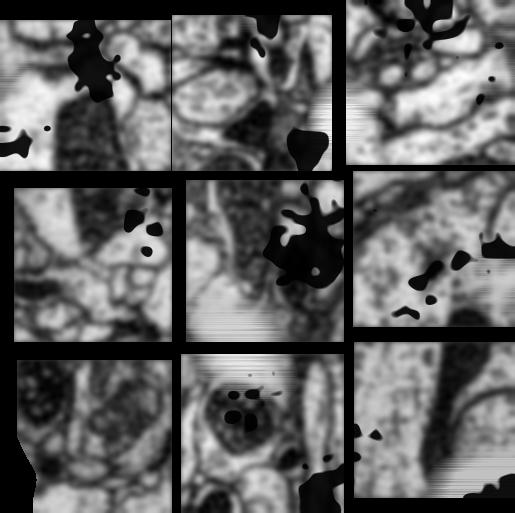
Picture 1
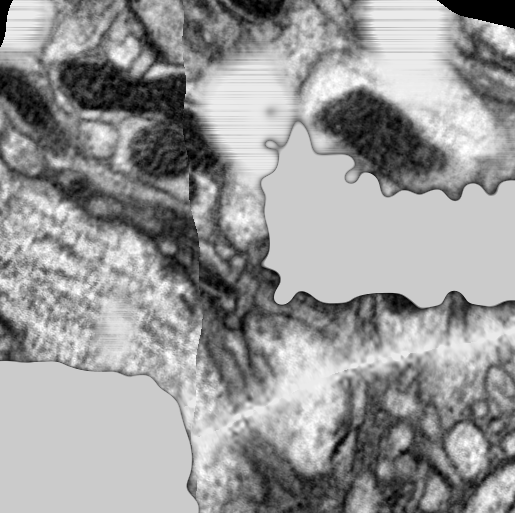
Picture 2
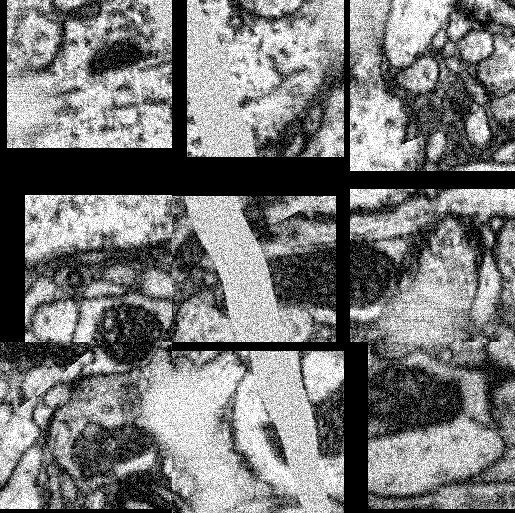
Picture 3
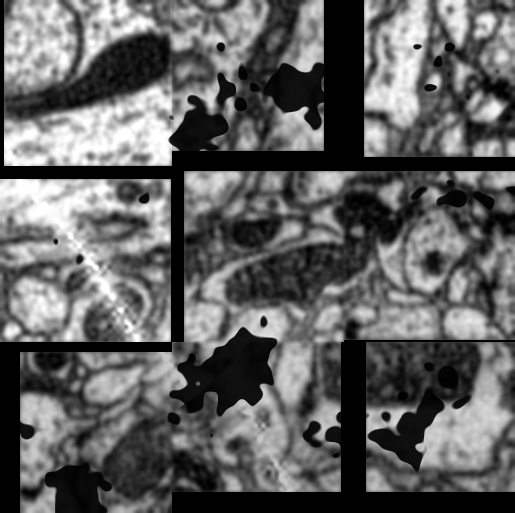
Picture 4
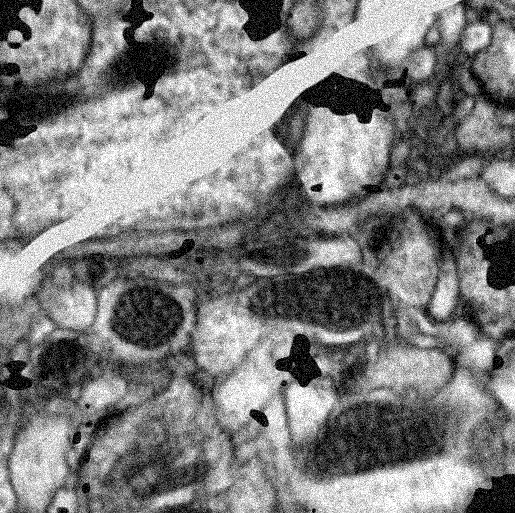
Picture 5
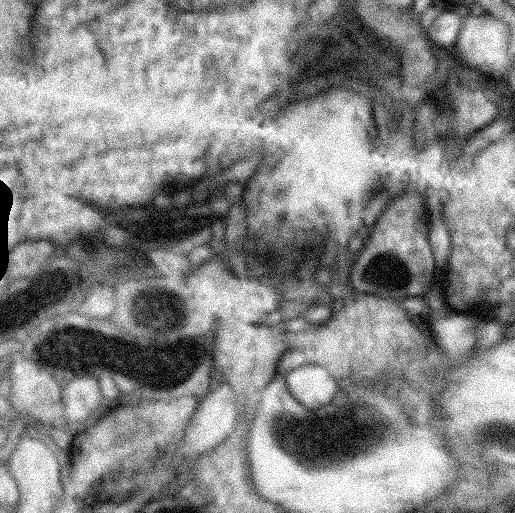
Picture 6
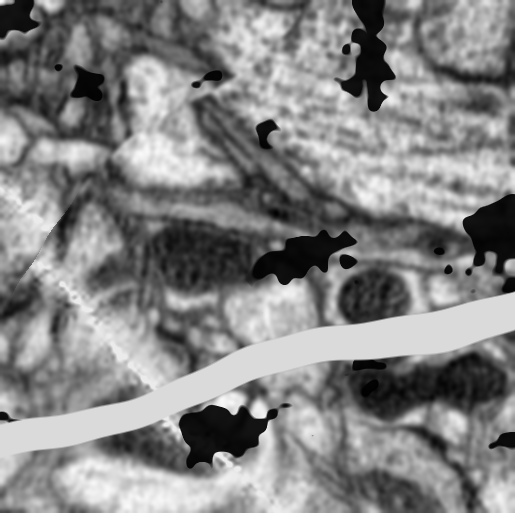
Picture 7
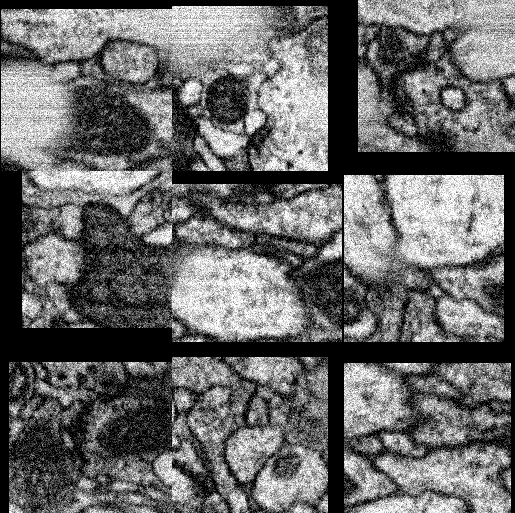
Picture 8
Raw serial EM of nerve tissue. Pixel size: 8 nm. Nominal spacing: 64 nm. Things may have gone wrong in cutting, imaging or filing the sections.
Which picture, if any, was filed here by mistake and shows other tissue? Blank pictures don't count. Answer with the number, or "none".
8

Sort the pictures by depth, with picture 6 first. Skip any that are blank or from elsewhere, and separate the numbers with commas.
6, 2, 7, 3, 5, 1, 4

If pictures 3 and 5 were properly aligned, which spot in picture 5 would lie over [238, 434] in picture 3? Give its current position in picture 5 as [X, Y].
[264, 454]

